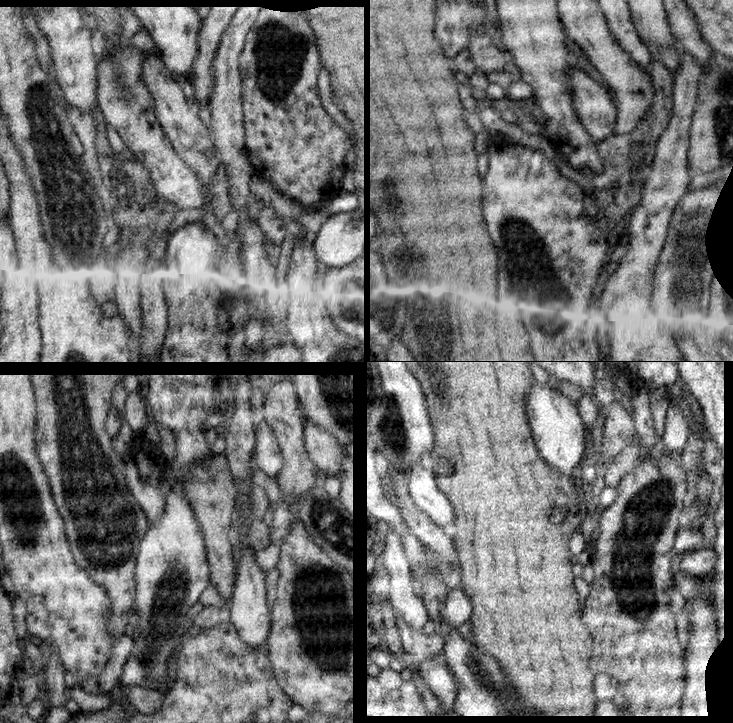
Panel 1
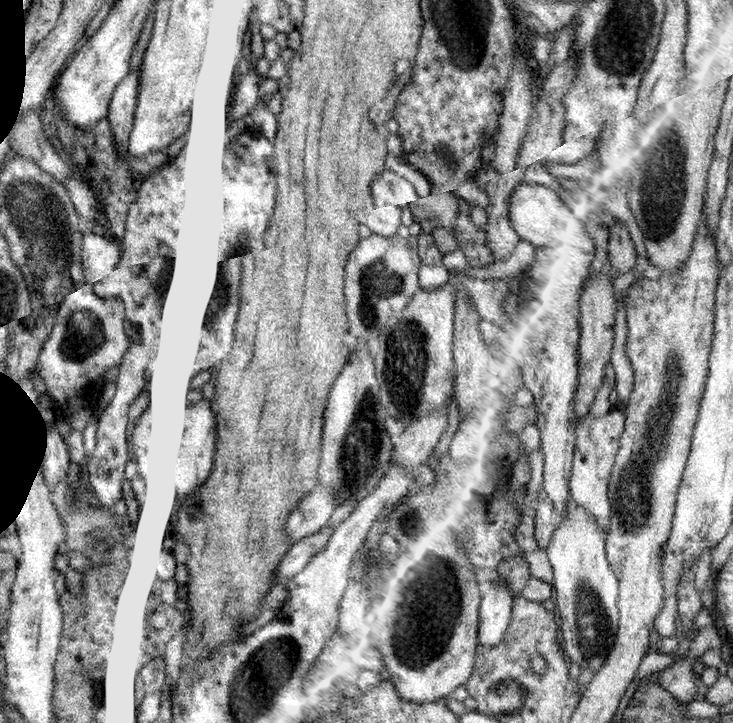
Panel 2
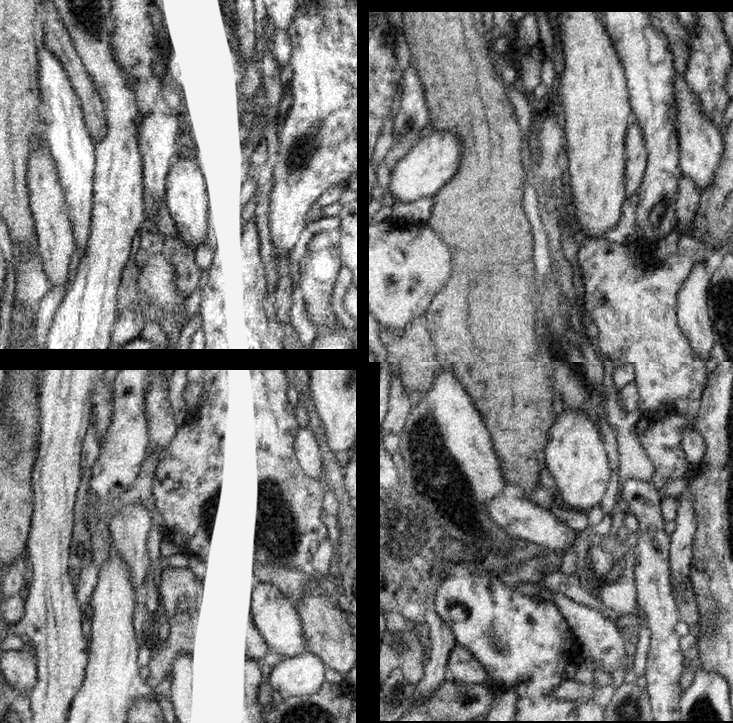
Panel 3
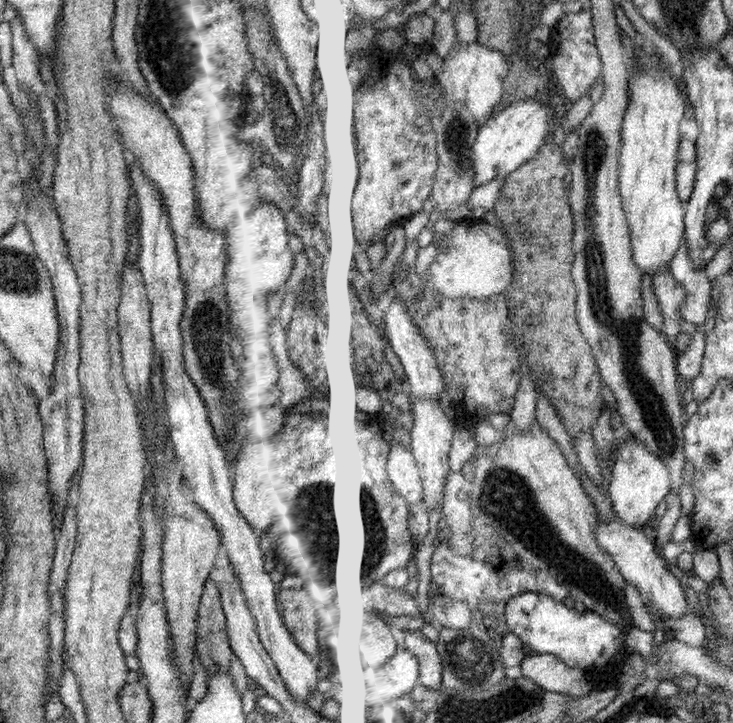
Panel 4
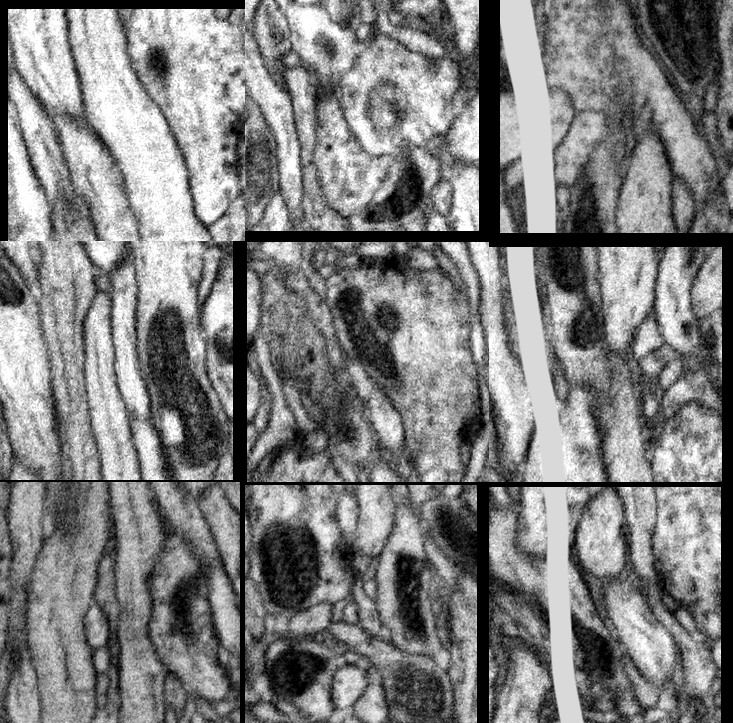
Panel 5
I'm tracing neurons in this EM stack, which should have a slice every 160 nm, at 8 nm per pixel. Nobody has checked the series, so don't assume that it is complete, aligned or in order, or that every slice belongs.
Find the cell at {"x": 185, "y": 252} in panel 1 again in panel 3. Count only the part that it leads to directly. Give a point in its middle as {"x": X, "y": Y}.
{"x": 187, "y": 201}

